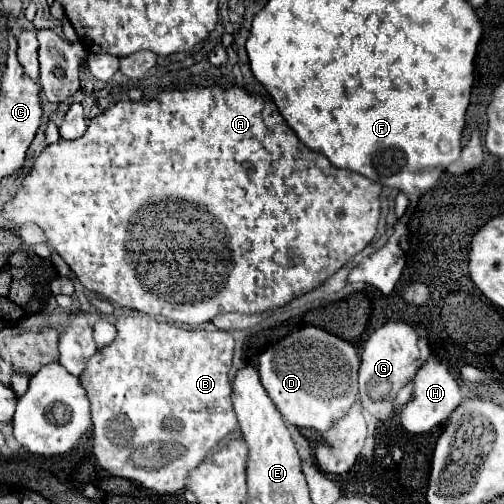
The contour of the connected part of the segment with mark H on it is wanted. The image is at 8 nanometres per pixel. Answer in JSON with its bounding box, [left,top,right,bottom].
[398,357,464,433]

